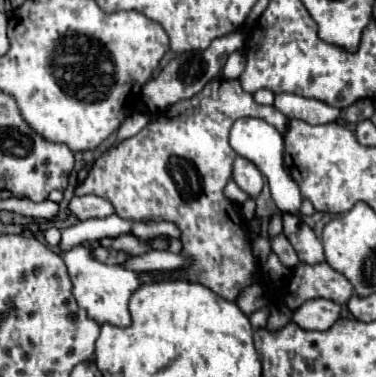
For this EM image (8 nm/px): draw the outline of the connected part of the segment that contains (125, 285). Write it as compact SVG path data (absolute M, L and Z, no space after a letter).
M76 245L68 253L64 253L64 263L74 283L74 289L72 289L74 299L78 307L82 307L88 313L90 319L94 319L98 325L104 325L104 323L110 323L114 327L130 325L128 299L142 285L138 271L126 271L120 265L104 265L92 257L90 247L86 245Z

